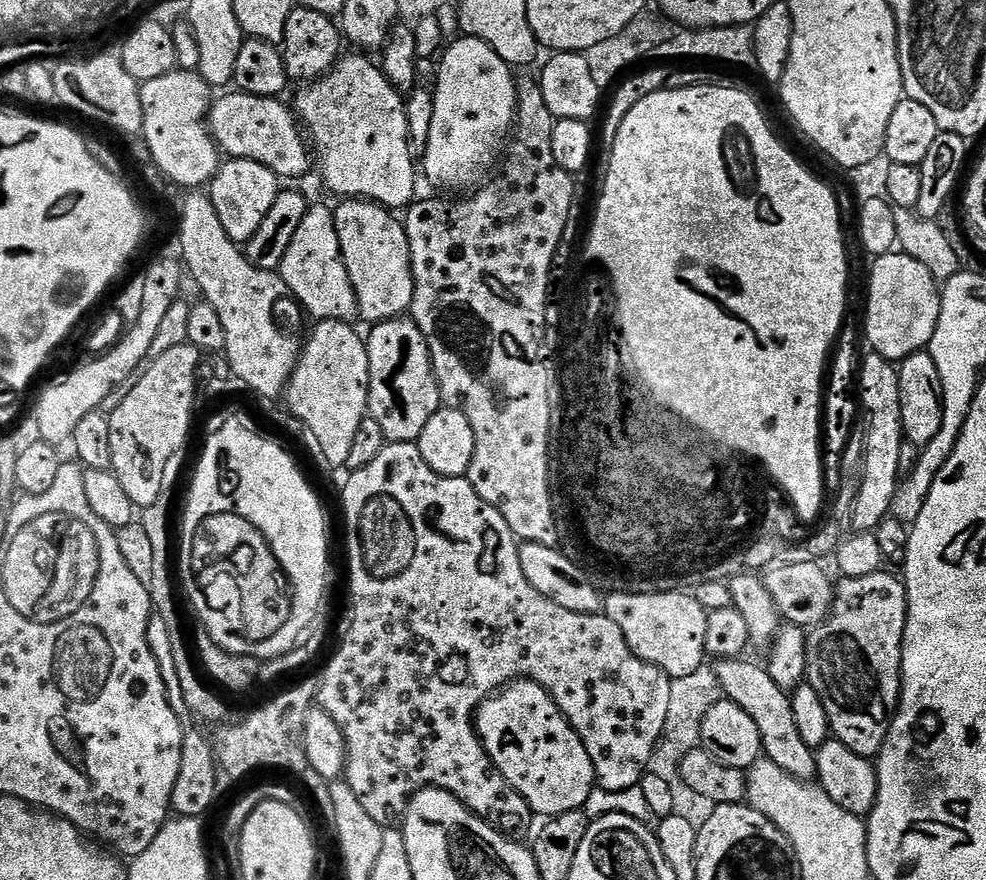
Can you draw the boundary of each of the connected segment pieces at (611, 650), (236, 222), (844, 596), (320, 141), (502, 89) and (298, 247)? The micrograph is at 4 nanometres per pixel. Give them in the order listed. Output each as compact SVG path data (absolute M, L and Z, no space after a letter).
M385 443L374 462L355 469L351 475L344 484L344 528L348 531L348 629L340 640L340 649L324 668L324 681L319 681L316 704L326 714L330 714L330 718L334 718L334 722L338 724L338 730L342 730L345 754L348 756L346 783L350 790L354 790L354 798L358 798L364 813L380 828L394 828L403 821L404 811L415 792L420 792L423 788L441 788L499 832L516 838L524 838L520 837L524 835L527 837L528 827L534 821L534 813L528 803L509 786L507 778L496 771L476 734L474 723L476 709L489 696L517 680L532 680L545 688L560 713L568 720L569 726L576 731L582 746L586 746L586 754L590 754L596 784L600 790L621 793L637 787L645 775L644 767L647 766L656 743L661 743L664 735L666 706L670 706L672 680L664 675L662 669L635 656L622 630L618 630L618 626L614 626L608 616L574 614L538 594L522 574L520 553L510 526L506 526L502 514L498 514L498 510L494 510L494 506L490 506L482 498L478 498L474 486L470 486L465 477L440 476L430 470L415 443Z
M225 159L210 181L210 195L218 222L229 238L241 246L247 245L248 240L258 234L262 218L270 214L270 206L274 206L274 198L280 191L282 184L278 177L266 166L249 160Z
M881 570L874 574L866 574L866 578L844 578L835 585L835 600L831 605L826 621L813 627L808 632L808 645L806 646L806 683L815 690L818 698L822 698L822 706L826 710L826 718L831 735L841 740L854 754L869 758L879 757L884 739L888 737L888 728L892 725L892 718L896 711L896 705L900 699L900 663L902 662L902 642L906 630L906 618L908 617L908 595L904 589L899 575L891 576L887 570Z
M341 55L326 75L305 83L301 87L304 89L296 96L294 112L310 137L315 167L316 164L320 167L320 176L325 186L336 198L370 200L381 208L404 210L417 195L416 176L418 180L418 164L412 161L414 156L408 143L406 100L403 95L400 97L398 89L384 77L384 69L375 59L367 60L367 55L356 55L360 56Z
M461 35L449 44L452 45L445 50L440 60L440 73L436 76L432 97L434 118L430 122L428 144L422 153L422 176L436 188L464 188L467 184L483 181L489 175L488 167L497 163L502 141L509 135L516 116L516 84L514 76L512 80L513 69L486 42Z
M313 203L308 209L306 218L294 233L290 250L282 258L279 274L286 282L289 293L313 316L313 321L334 320L352 322L357 319L358 309L356 295L340 253L340 243L332 218L333 209L324 204Z

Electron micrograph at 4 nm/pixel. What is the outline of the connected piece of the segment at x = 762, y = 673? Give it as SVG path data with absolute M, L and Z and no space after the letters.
M737 658L717 660L711 665L711 670L718 678L721 693L739 708L746 710L750 718L754 718L763 755L795 780L815 781L816 753L813 748L806 746L806 742L802 742L802 734L798 734L798 726L794 726L791 695L775 685L767 667L760 665L759 668L758 665L751 664L748 658Z

